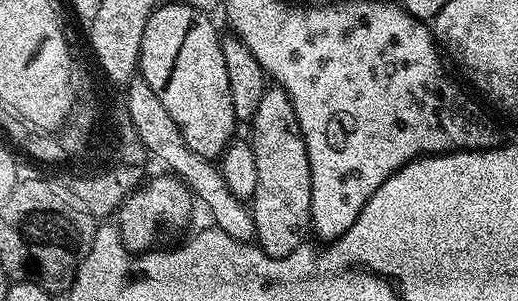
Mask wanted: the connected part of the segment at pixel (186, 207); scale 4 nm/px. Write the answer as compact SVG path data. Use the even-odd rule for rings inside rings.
M163 172L159 178L143 181L137 190L123 200L116 214L116 225L122 242L130 250L145 252L155 249L158 233L167 226L170 230L182 230L190 226L195 213L196 199L185 182L177 176Z

